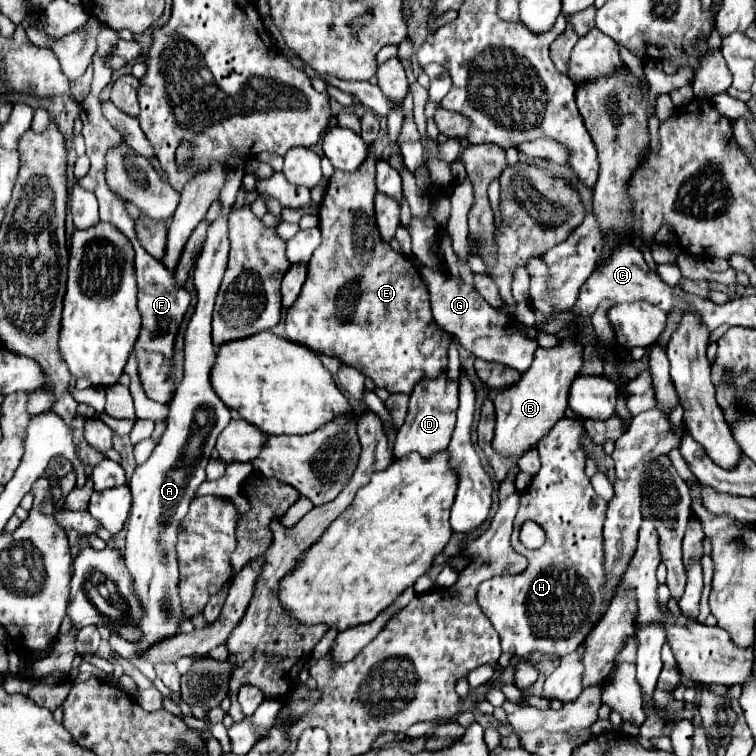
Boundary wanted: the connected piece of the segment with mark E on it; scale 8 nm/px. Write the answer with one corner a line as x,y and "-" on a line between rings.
372,154
356,172
334,172
318,214
322,244
312,254
308,278
298,300
286,312
286,334
292,342
338,358
342,364
360,370
364,376
372,378
378,388
386,388
390,394
410,394
420,380
436,378
446,370
446,352
452,336
448,336
448,332
432,320
428,288
424,288
424,280
418,270
412,268
412,260
394,252
390,244
380,238
374,220
374,176
376,160

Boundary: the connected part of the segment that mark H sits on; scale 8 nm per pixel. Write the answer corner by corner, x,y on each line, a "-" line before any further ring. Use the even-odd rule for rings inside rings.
562,418
552,426
552,432
540,440
538,452
542,468
522,494
512,532
512,548
524,554
530,566
520,576
490,578
482,582
478,590
480,608
500,634
504,652
516,656
526,656
534,650
566,656
584,642
592,624
596,624
604,612
600,590
604,586
602,526
606,502
594,492
584,474
586,456
580,446
582,434
582,422
-
528,520
540,524
546,532
546,542
538,550
528,550
518,540
520,528

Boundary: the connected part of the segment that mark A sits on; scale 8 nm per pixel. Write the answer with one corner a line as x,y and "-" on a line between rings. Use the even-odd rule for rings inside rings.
236,152
224,160
226,166
226,182
218,196
222,206
218,218
208,226
208,234
204,246
198,254
194,266
194,286
196,286
196,312
188,324
184,336
184,380
178,384
176,394
170,402
170,416
166,420
166,432
156,444
152,456
140,464
130,480
130,490
134,496
132,514
128,520
126,548
124,560
132,574
132,588
136,592
136,600
140,600
142,618
138,628
142,630
140,644
136,646
136,654
144,654
152,644
160,640
168,640
180,634
180,622
186,618
182,612
180,596
178,596
178,560
176,560
176,536
180,520
184,520
192,498
196,496
200,484
206,480
206,464
214,452
216,440
224,426
230,422
230,408
216,396
210,384
212,364
216,364
216,346
212,344
212,306
216,300
216,292
220,288
230,240
228,240
228,216
236,202
236,194
242,186
242,178
246,174
246,160
240,160

